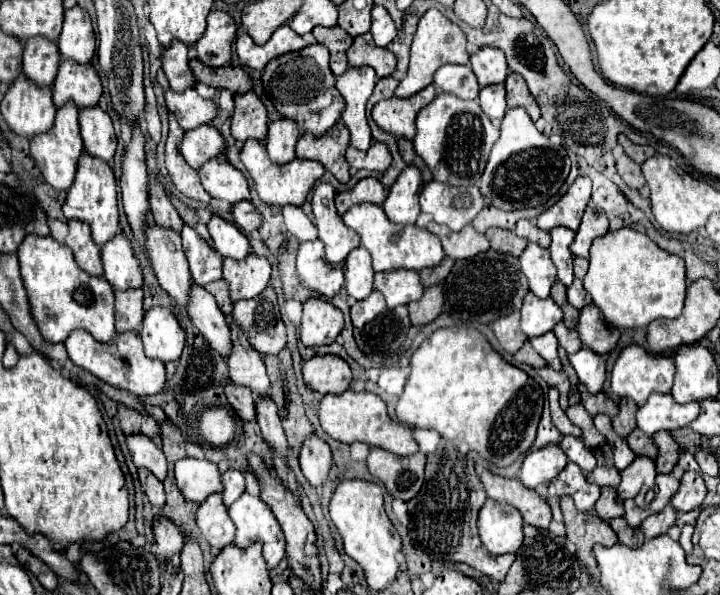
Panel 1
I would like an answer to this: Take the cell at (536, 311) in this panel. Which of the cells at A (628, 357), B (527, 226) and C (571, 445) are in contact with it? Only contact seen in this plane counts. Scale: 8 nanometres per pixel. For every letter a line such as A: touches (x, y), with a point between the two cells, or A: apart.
A: apart
B: apart
C: apart

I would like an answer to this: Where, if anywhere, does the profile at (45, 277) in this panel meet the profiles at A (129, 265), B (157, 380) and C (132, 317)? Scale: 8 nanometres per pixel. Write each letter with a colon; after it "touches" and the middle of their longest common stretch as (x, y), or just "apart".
A: touches (108, 281)
B: touches (90, 335)
C: touches (114, 310)

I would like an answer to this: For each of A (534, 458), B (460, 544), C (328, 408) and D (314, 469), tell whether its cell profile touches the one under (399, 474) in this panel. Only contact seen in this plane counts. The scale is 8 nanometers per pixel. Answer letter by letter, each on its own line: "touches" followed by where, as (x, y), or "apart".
A: apart
B: touches (423, 480)
C: touches (394, 453)
D: apart

